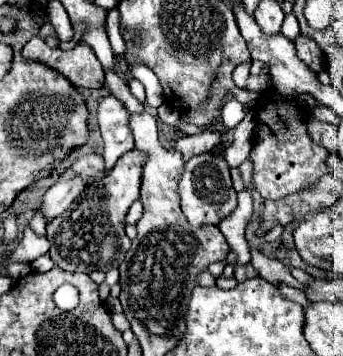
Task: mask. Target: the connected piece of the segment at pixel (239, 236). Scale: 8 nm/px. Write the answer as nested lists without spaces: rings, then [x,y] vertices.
[[[245,186],[243,192],[239,192],[239,204],[237,204],[235,212],[219,224],[219,230],[227,238],[229,248],[237,256],[237,262],[233,266],[249,264],[249,260],[251,260],[249,244],[245,240],[245,224],[253,212],[253,190],[255,190],[255,186]]]

